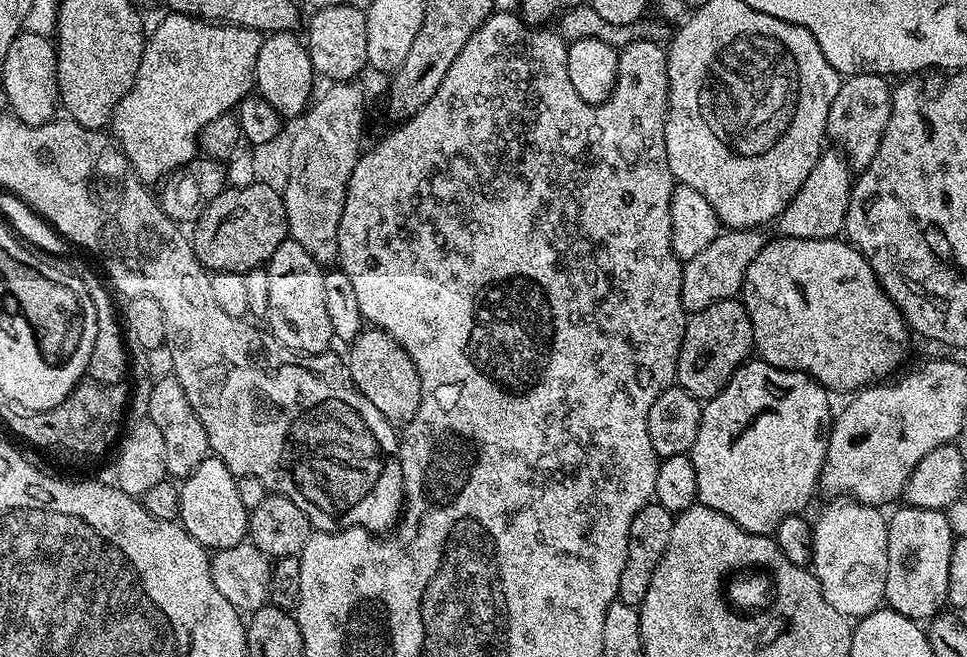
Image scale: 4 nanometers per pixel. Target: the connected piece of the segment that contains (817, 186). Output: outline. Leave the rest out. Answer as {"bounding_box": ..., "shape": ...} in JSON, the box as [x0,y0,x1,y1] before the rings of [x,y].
{"bounding_box":[777,148,852,240],"shape":[[[832,148],[823,151],[819,162],[806,176],[806,181],[802,182],[797,194],[784,208],[782,215],[777,217],[777,233],[780,236],[807,240],[835,239],[844,228],[851,185],[852,170],[843,155]]]}

